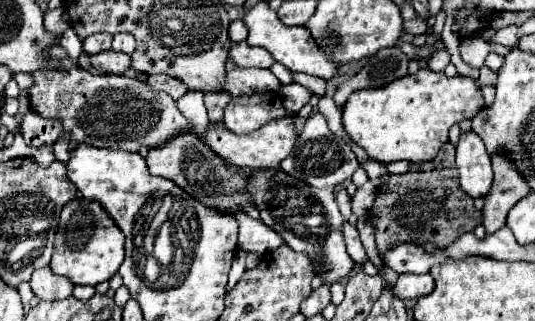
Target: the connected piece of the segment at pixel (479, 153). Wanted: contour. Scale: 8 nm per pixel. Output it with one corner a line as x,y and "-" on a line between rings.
462,131
460,133
458,145
456,145
456,167
460,173
460,187
470,197
488,195
490,185
492,185
492,163
490,163
490,155
488,155
482,139
474,131

